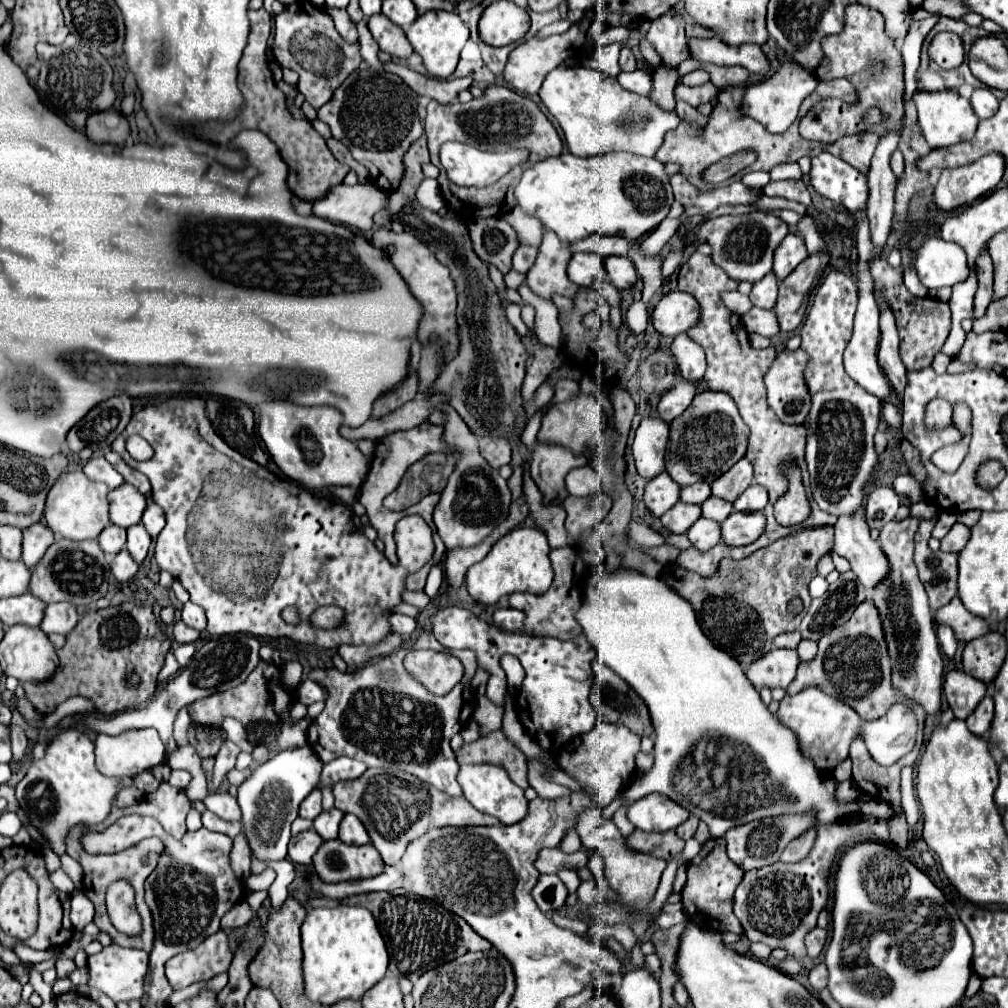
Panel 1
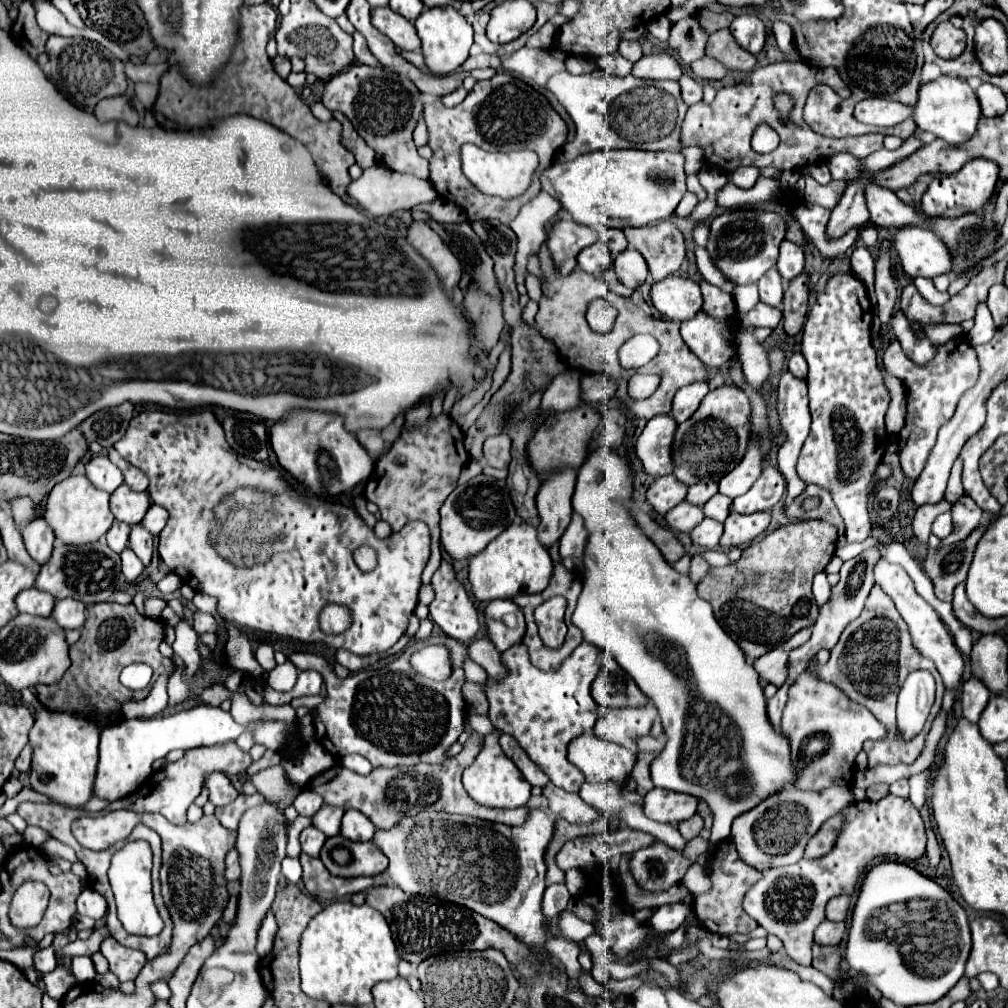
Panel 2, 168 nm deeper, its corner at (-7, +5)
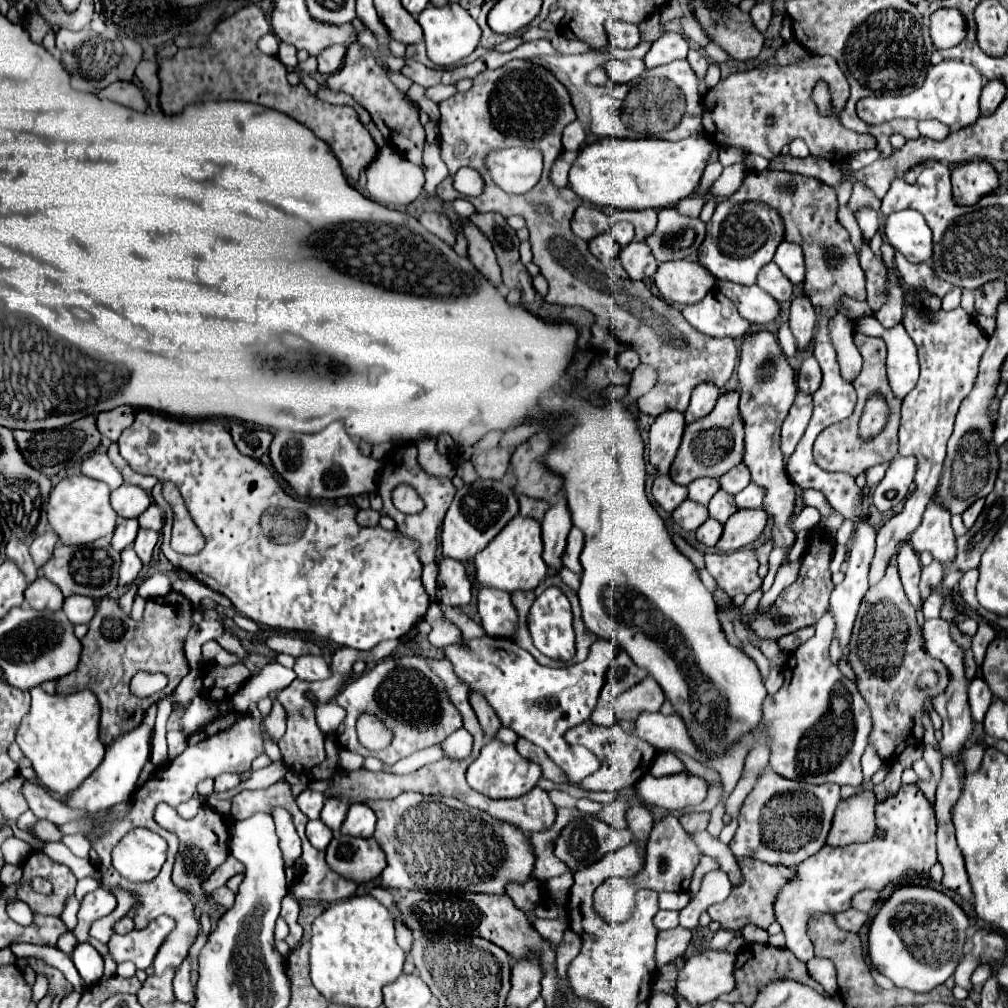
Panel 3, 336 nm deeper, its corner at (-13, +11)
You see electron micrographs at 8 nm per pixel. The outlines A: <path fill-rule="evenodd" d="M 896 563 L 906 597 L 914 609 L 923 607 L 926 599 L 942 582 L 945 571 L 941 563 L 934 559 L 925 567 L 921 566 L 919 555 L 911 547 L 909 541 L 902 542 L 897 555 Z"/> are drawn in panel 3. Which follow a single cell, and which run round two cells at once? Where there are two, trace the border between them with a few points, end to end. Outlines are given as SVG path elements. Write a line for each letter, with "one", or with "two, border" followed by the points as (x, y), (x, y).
A: two, border (923, 567), (919, 572), (919, 581), (917, 583), (918, 592), (922, 600)

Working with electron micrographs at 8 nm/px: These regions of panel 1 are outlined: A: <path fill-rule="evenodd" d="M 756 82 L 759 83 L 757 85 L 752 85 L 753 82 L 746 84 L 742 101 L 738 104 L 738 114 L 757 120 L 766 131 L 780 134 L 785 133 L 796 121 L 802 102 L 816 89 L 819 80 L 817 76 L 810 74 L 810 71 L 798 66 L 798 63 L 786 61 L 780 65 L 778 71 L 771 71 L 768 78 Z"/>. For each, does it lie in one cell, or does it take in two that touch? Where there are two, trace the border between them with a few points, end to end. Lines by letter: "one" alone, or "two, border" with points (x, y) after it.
A: one

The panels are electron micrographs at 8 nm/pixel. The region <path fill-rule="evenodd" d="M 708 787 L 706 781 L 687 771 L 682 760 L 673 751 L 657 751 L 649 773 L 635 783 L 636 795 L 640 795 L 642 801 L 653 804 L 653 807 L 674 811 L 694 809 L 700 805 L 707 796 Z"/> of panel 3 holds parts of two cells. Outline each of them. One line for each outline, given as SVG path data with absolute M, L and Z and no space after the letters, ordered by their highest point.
M657 751L649 771L655 777L671 776L682 772L687 772L686 766L673 751Z
M688 771L662 777L648 773L635 783L636 795L640 795L642 801L674 811L700 805L707 796L708 787L706 781Z

